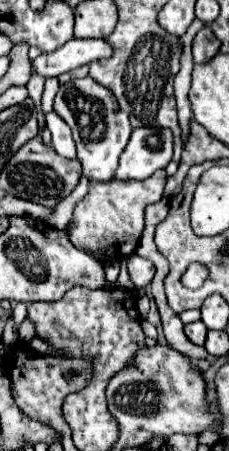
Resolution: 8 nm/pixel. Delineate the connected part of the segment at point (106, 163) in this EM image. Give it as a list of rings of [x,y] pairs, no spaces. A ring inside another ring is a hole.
[[[75,78],[67,84],[61,84],[55,96],[55,112],[69,124],[73,130],[73,140],[77,144],[77,158],[83,166],[83,174],[91,180],[111,180],[117,168],[117,160],[131,136],[131,124],[127,112],[119,110],[113,94],[99,82],[87,78]]]

